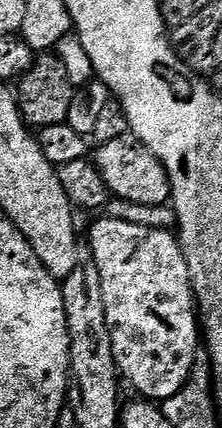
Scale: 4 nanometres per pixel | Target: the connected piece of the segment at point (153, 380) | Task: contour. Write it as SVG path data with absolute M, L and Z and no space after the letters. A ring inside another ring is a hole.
M108 215L101 216L100 221L95 221L91 225L91 257L95 260L95 269L99 272L99 283L97 279L97 289L101 298L107 307L107 320L111 326L112 353L115 356L115 365L121 374L122 380L132 385L136 389L140 398L146 399L152 403L162 403L168 401L181 387L188 381L192 373L196 372L195 356L199 353L199 341L201 345L201 325L195 322L195 313L197 317L197 298L195 295L195 286L191 284L191 272L187 266L187 260L183 254L183 246L174 232L166 229L150 229L145 226L135 226L133 223L123 222L116 217ZM131 317L139 317L131 325Z

